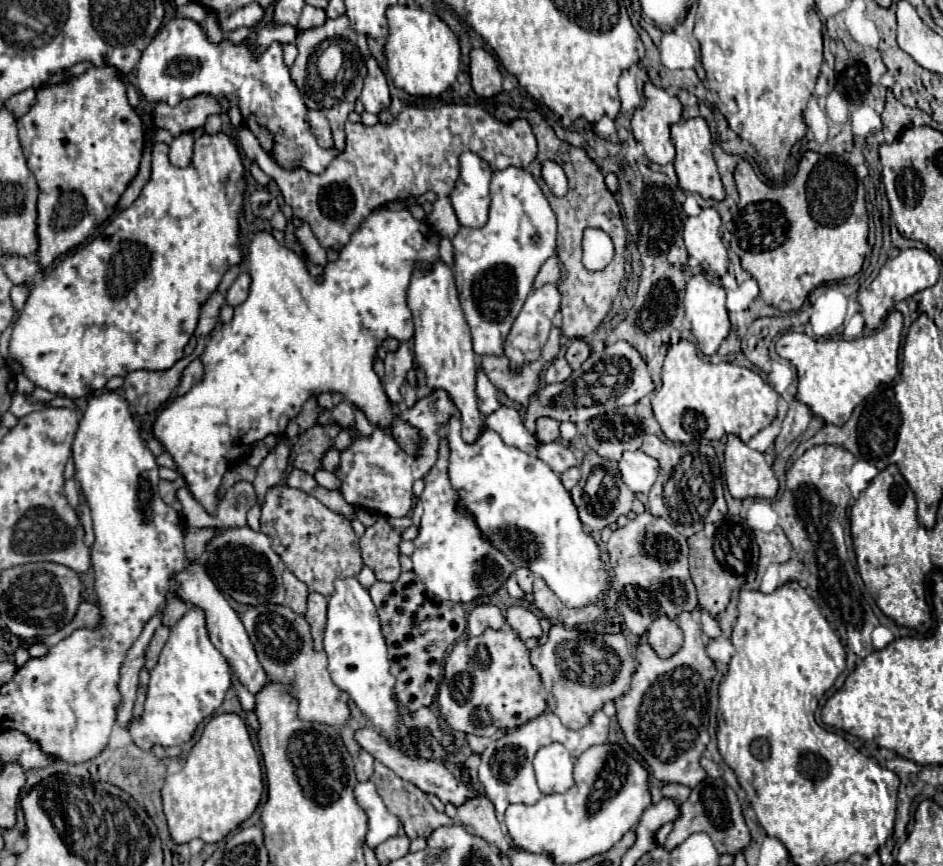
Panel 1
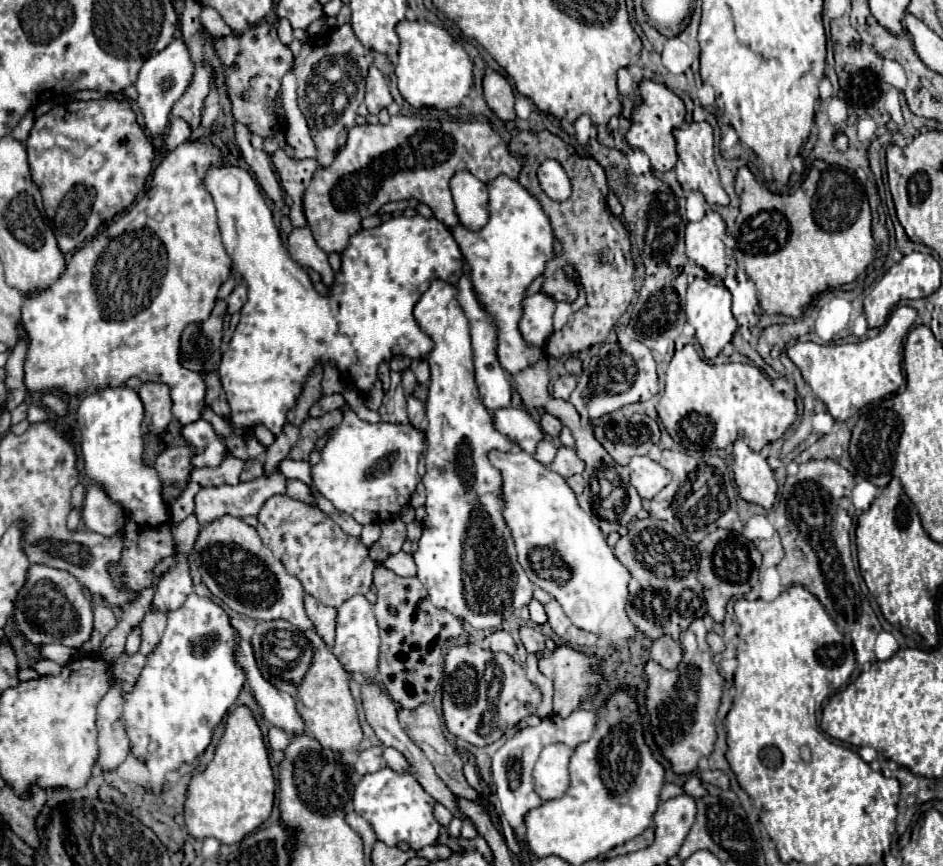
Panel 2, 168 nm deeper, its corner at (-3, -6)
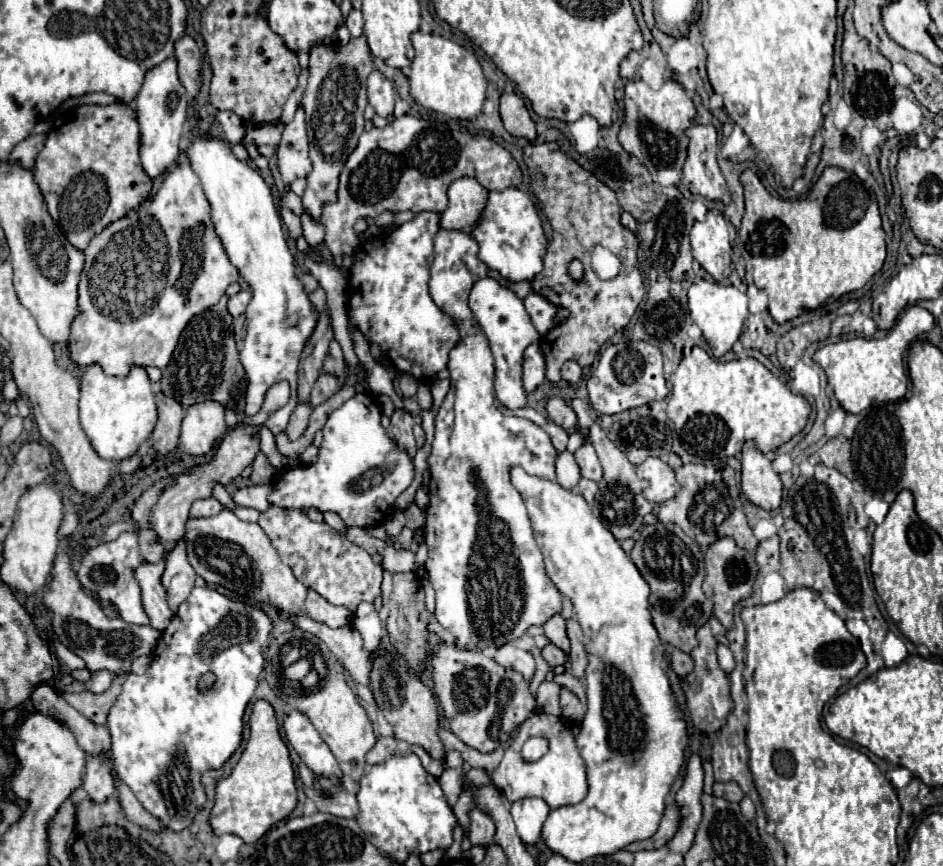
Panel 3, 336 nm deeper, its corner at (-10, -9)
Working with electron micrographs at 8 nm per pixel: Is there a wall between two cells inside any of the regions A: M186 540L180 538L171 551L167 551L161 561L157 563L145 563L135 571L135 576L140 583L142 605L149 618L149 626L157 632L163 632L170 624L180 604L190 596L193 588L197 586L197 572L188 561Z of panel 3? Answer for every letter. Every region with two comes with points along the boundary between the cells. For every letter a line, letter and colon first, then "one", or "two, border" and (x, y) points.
A: two, border (164, 558), (164, 569), (160, 581), (166, 593), (167, 603), (174, 612)

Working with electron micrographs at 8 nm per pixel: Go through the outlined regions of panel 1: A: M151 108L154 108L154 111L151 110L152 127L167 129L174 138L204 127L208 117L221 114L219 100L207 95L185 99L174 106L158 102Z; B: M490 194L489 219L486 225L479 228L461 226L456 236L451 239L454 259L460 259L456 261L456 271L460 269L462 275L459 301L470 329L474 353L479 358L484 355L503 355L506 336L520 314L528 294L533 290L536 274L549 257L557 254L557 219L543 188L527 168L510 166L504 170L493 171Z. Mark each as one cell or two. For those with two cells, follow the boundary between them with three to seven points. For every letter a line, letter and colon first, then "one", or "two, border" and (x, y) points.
A: one
B: one

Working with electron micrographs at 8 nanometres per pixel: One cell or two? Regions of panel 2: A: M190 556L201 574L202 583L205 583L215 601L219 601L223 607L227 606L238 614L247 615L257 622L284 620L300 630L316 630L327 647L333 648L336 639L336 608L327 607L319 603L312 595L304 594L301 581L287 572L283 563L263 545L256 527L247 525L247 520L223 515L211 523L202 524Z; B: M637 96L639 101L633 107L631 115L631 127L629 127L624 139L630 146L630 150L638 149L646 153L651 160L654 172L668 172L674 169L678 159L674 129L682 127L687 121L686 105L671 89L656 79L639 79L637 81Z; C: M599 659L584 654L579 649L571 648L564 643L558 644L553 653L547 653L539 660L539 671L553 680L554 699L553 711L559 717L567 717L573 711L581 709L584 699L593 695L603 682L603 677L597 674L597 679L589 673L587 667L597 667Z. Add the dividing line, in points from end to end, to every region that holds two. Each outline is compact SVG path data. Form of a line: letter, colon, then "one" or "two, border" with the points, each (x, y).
A: two, border (304, 594), (304, 611), (312, 622), (314, 629)
B: one
C: one

